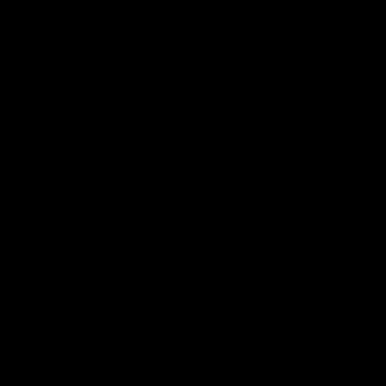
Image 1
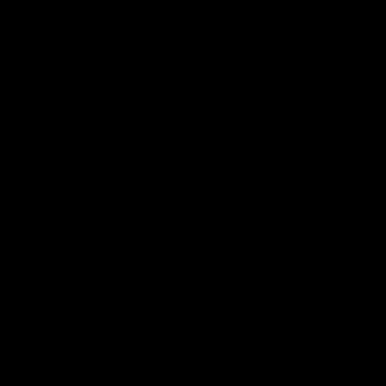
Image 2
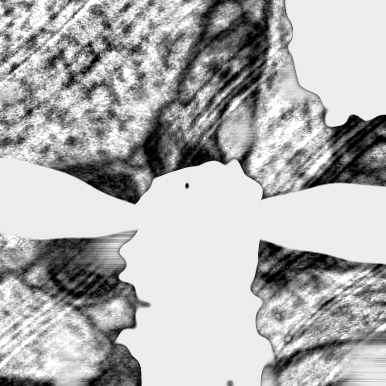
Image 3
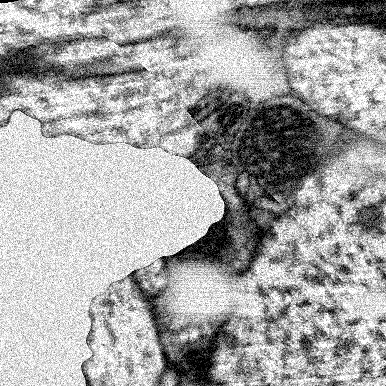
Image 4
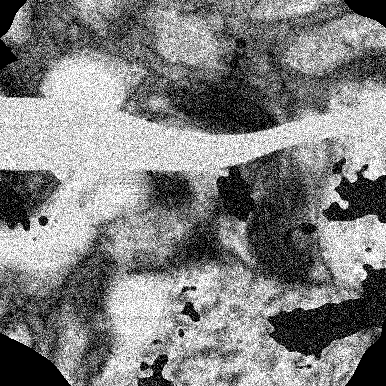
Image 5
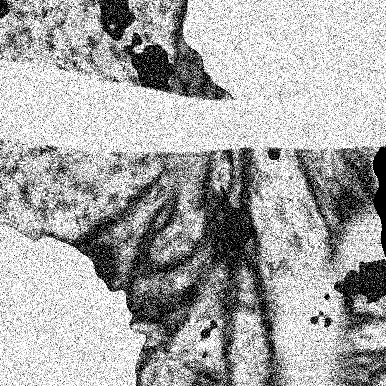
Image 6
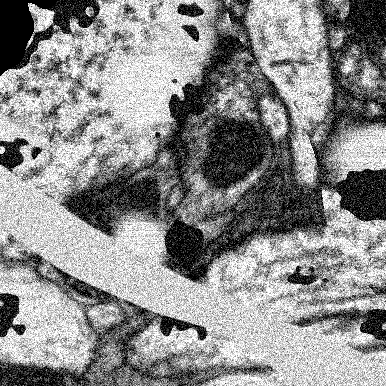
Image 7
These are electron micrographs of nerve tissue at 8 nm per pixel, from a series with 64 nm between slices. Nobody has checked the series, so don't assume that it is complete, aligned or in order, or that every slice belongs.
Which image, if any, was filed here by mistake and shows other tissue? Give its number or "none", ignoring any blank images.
none

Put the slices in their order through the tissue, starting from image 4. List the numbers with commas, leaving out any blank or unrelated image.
4, 7, 3, 5, 6

